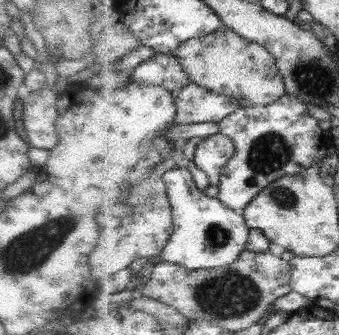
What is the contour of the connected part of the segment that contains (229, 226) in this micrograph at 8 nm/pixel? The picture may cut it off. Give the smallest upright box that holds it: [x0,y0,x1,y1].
[160,168,250,271]

